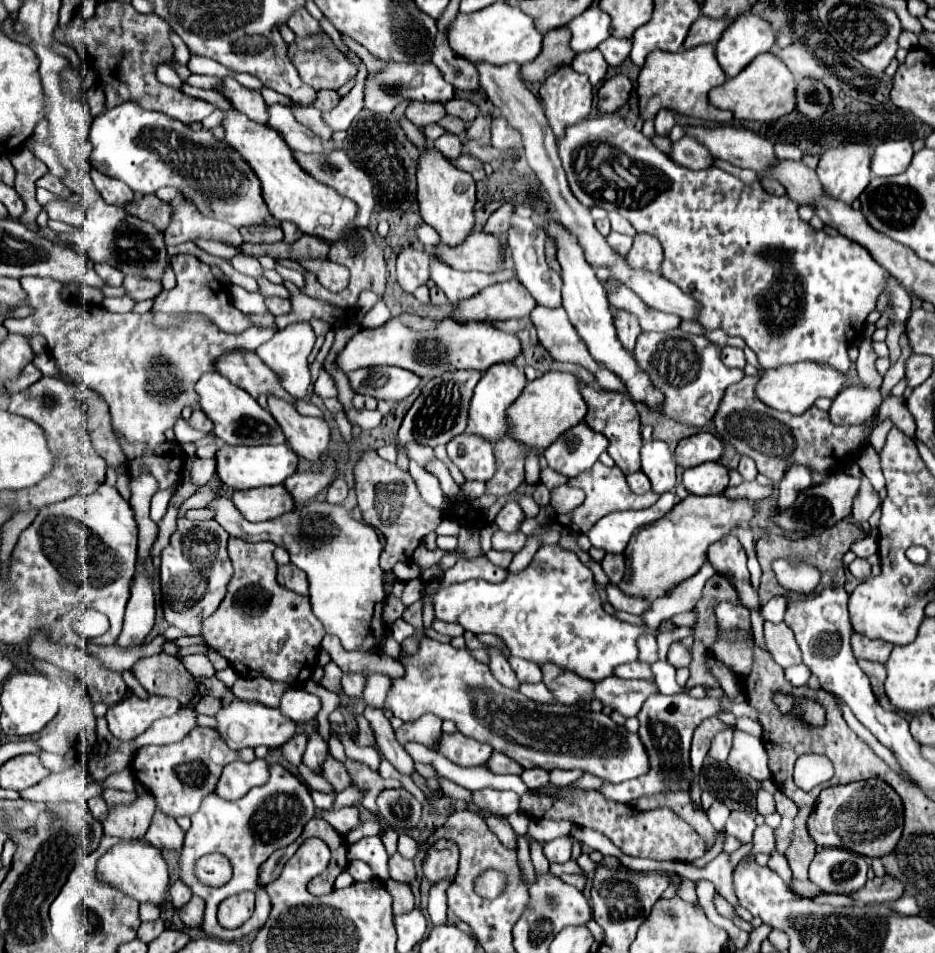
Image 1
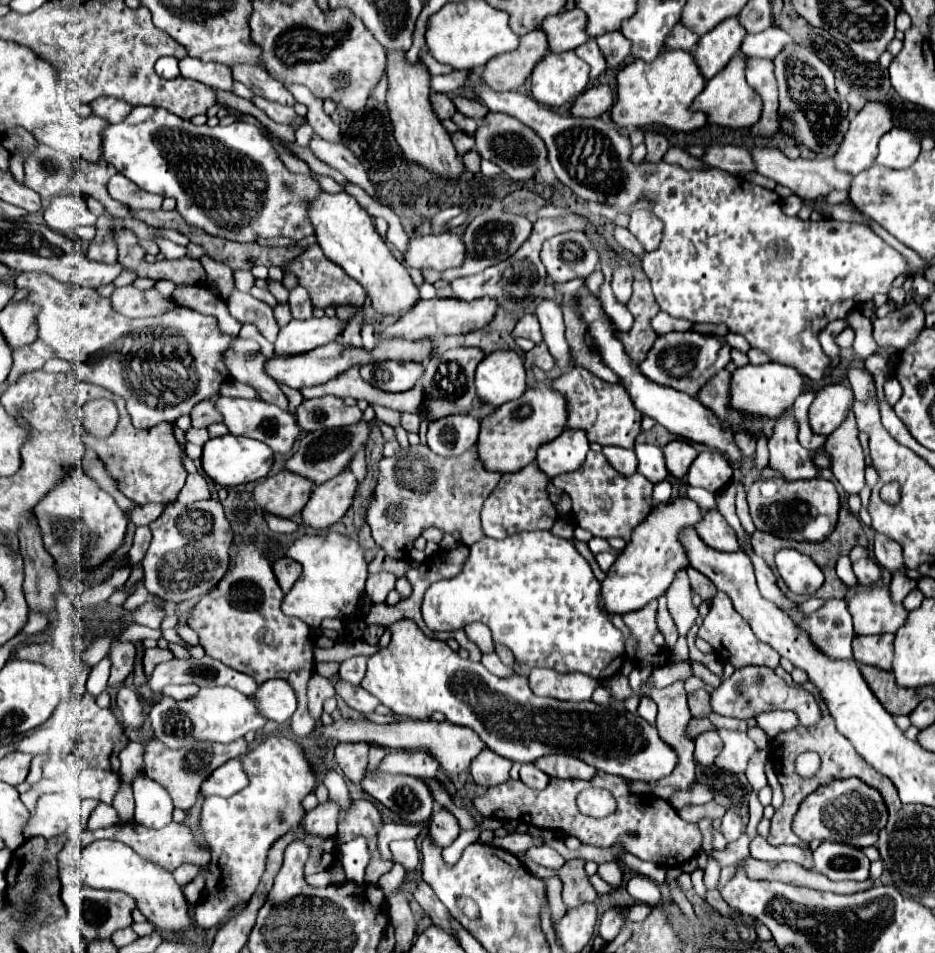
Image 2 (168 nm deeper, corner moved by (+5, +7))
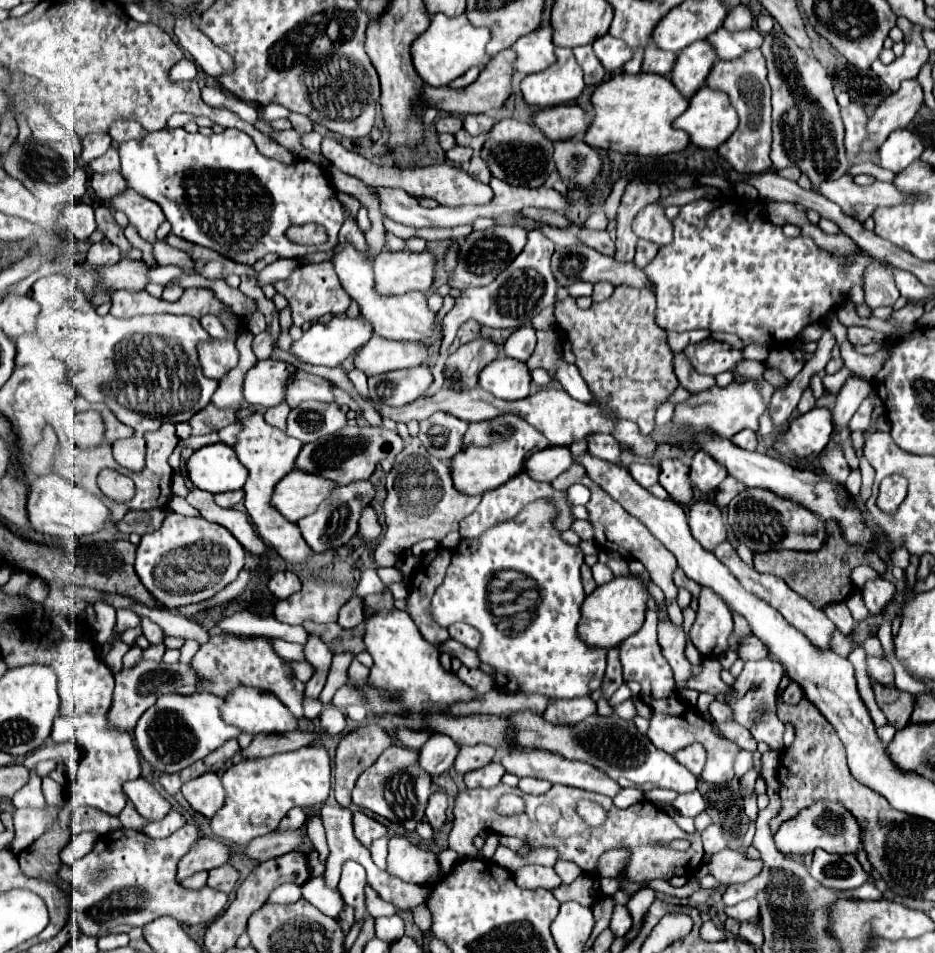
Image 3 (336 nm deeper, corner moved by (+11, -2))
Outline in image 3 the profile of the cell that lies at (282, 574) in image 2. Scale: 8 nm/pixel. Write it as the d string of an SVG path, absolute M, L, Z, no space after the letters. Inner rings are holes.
M282 570L282 572L274 572L272 578L268 580L268 588L270 592L282 600L282 598L288 598L292 596L294 592L300 590L300 578L292 572L292 570Z

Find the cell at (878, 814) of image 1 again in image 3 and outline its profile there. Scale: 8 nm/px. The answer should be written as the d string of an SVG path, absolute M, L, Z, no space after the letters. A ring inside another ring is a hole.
M816 802L810 808L804 808L798 816L790 818L778 828L778 832L774 834L774 842L782 854L800 854L800 856L812 854L816 848L836 854L848 854L862 848L860 826L856 818L836 802Z

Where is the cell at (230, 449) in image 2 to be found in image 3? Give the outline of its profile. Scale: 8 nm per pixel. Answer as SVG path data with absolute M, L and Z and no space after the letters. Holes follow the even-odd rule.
M212 444L194 450L194 454L186 460L186 470L196 488L212 494L240 490L248 478L248 470L226 444Z

